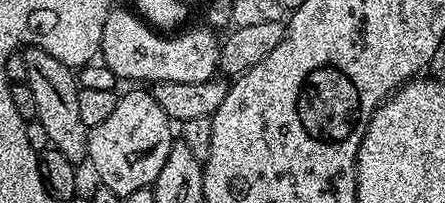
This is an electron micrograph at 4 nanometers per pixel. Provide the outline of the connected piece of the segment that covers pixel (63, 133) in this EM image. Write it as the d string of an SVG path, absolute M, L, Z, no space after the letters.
M29 46L21 52L29 75L27 83L38 107L36 120L43 122L50 145L57 148L59 154L63 154L63 158L67 158L72 164L81 166L86 163L89 154L90 129L83 126L83 117L79 115L81 88L78 87L78 77L66 61L57 57L56 51L49 49L48 52L45 48L48 47Z

